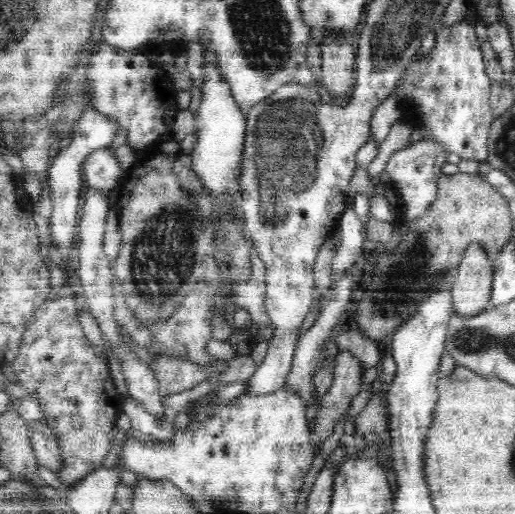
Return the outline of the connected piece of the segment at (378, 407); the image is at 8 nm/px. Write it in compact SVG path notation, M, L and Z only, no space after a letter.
M379 393L370 398L364 409L356 417L354 426L352 433L356 435L364 435L367 432L381 435L389 432L387 409L383 394Z

